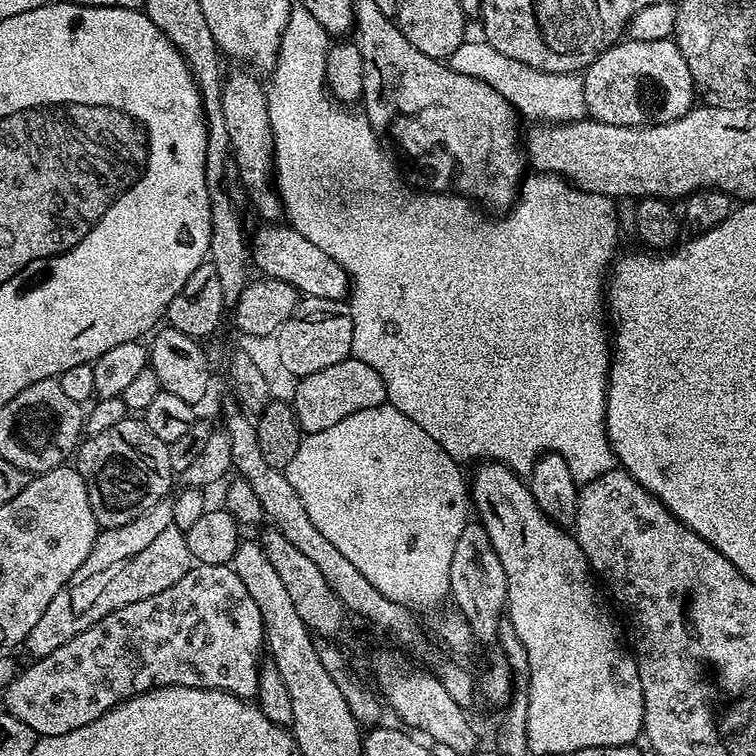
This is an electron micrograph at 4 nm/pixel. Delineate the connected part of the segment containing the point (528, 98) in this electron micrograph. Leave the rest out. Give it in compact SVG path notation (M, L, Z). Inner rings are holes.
M470 38L451 53L448 65L455 72L478 77L494 86L523 117L534 117L534 120L548 124L568 123L585 117L587 108L583 77L575 73L540 71L536 67L526 66L524 62L518 62L517 59L507 58L499 52L492 56L494 51L496 50L487 41ZM488 60L492 60L492 64L488 64ZM484 68L488 68L488 72L484 72Z

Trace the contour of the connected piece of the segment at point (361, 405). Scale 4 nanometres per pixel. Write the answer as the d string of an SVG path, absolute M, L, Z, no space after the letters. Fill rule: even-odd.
M355 358L326 366L326 370L303 377L297 384L300 385L296 388L294 411L296 422L304 434L330 430L330 426L342 422L342 418L350 418L350 414L358 414L358 410L370 410L385 403L388 394L378 370Z

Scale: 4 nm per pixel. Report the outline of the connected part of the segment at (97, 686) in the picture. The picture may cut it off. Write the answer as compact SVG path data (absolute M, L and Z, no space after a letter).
M196 564L182 578L178 578L178 582L174 582L174 586L162 590L162 594L154 594L150 598L142 598L142 602L134 602L130 606L122 606L118 610L114 610L106 618L99 620L94 626L90 626L86 630L79 632L74 638L70 638L70 642L58 646L58 650L36 658L36 661L25 672L23 669L12 679L10 686L2 694L4 708L8 711L5 713L13 720L26 722L37 737L42 737L57 736L58 734L66 734L70 730L78 730L78 726L94 722L98 717L104 715L108 709L112 708L113 705L120 703L122 700L127 700L129 696L137 696L148 691L149 688L163 688L165 684L222 688L235 693L236 696L247 697L249 695L248 692L254 691L256 684L259 685L261 683L258 665L256 666L256 647L263 643L266 634L265 626L266 619L264 613L260 612L254 602L254 598L250 596L250 592L243 584L242 578L238 578L238 574L231 566L226 564Z

